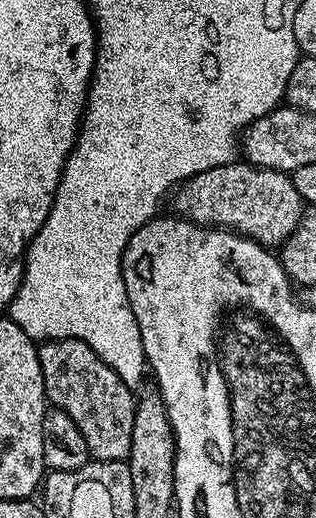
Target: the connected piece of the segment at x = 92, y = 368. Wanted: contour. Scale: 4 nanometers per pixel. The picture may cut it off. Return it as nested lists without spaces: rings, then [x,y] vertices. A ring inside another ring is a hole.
[[[64,338],[51,341],[43,345],[40,350],[42,359],[42,374],[46,378],[46,389],[51,395],[58,394],[61,406],[80,428],[82,439],[86,442],[86,450],[97,461],[121,462],[129,459],[132,448],[132,428],[134,427],[134,411],[136,409],[136,394],[131,387],[124,384],[124,380],[88,344],[75,338]]]

